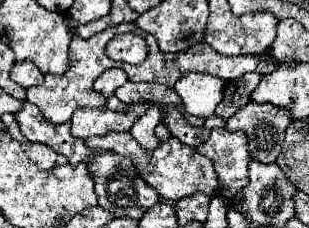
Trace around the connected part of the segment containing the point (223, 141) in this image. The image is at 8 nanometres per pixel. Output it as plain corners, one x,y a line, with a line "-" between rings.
212,129
198,151
214,161
222,197
232,199
232,195
248,185
248,163
252,157
248,151
248,137
242,131

